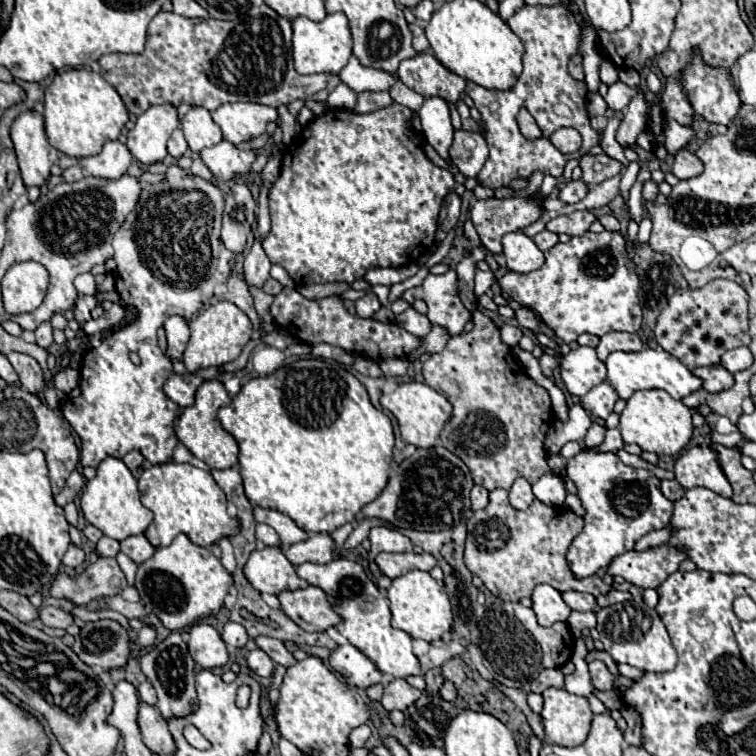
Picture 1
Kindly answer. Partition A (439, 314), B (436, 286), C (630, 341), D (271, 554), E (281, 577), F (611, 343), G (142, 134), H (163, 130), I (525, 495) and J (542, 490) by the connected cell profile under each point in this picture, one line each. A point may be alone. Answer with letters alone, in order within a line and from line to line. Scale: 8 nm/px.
A B
C F
D E
G H
I
J

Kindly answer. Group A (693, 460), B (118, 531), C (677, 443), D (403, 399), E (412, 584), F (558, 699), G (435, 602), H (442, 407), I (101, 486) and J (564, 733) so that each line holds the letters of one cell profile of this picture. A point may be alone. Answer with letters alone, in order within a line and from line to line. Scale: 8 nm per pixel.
A
B I
C
D H
E G
F J

